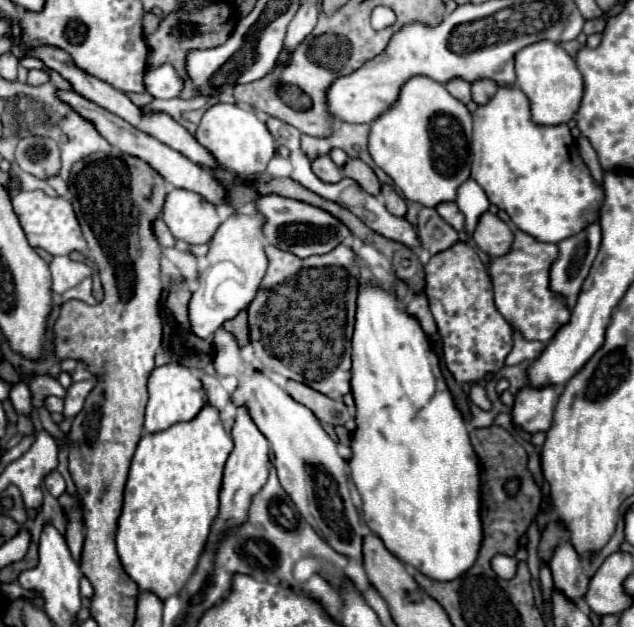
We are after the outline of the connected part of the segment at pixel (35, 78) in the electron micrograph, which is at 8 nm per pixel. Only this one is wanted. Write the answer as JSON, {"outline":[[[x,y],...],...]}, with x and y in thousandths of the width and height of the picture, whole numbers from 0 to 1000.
{"outline":[[[47,110],[47,116],[44,116],[44,132],[47,136],[66,136],[66,132],[76,132],[76,129],[79,129],[76,113],[69,113],[69,110]]]}

